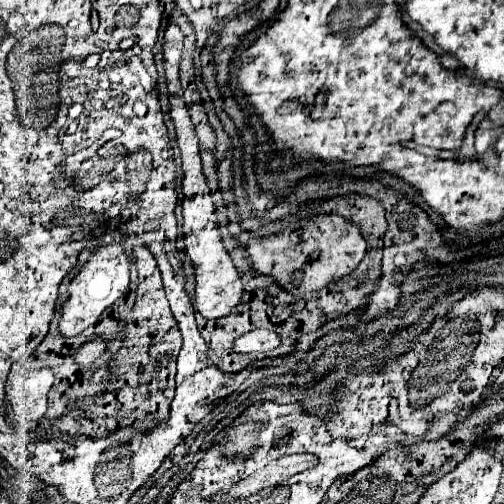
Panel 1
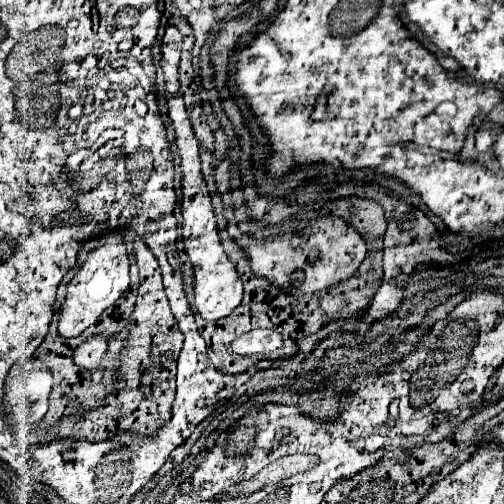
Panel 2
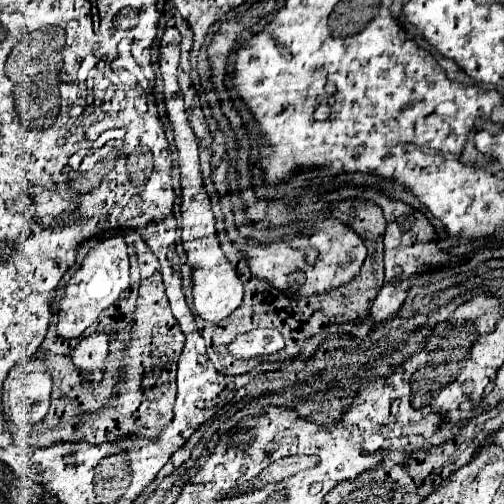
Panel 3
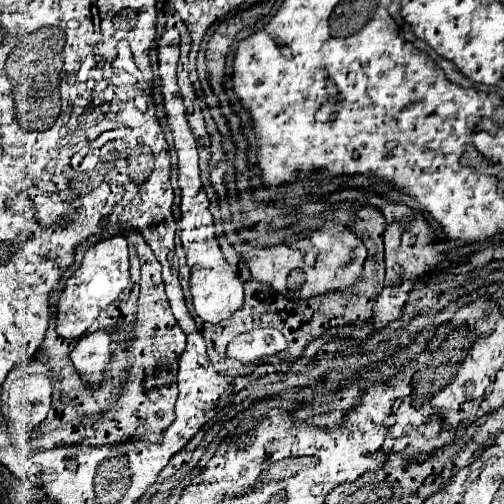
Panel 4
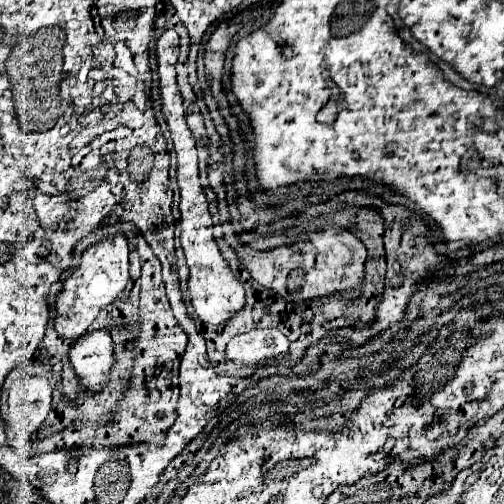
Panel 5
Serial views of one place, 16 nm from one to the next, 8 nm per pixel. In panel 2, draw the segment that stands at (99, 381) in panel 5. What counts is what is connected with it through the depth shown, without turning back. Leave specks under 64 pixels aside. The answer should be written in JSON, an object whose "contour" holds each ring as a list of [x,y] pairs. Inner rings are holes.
{"contour":[[[94,334],[86,338],[76,350],[74,350],[74,364],[86,372],[98,372],[102,370],[102,358],[108,352],[108,338],[104,334]]]}

